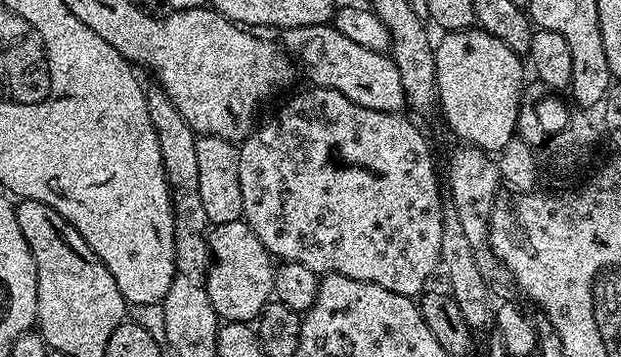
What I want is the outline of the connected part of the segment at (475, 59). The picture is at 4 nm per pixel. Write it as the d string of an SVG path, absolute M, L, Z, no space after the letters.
M480 29L451 31L440 36L435 43L435 77L440 114L445 114L449 127L462 140L462 144L478 147L481 151L498 153L518 134L517 115L523 106L521 90L525 87L527 67L522 56L517 55L499 37Z

